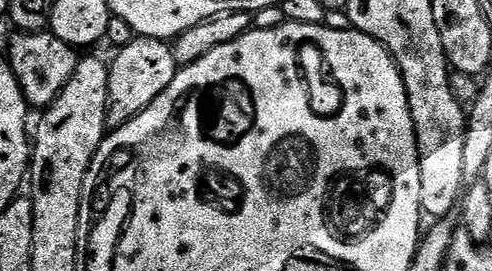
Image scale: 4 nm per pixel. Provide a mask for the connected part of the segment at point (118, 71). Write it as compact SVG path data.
M133 38L126 47L115 53L108 70L108 123L109 129L120 128L133 120L162 90L174 82L178 65L172 53L172 44L162 40Z

